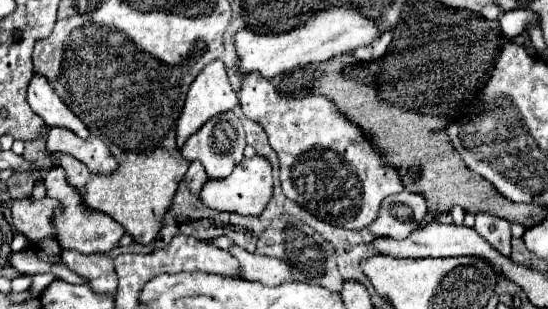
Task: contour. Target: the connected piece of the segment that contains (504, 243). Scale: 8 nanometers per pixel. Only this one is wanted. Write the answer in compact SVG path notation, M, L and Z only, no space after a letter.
M476 213L474 215L474 231L484 237L498 253L510 255L510 221L502 221L498 217L490 217L488 213Z

